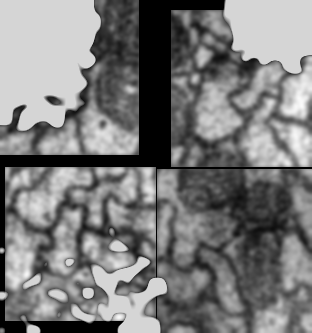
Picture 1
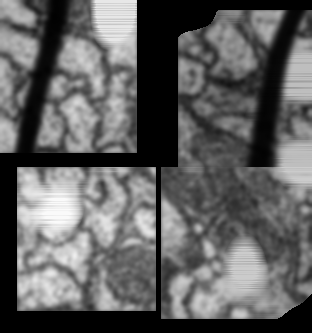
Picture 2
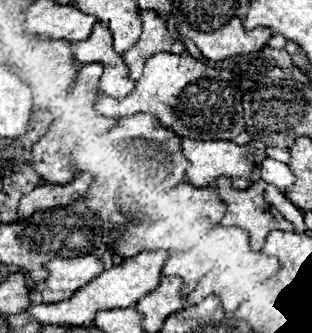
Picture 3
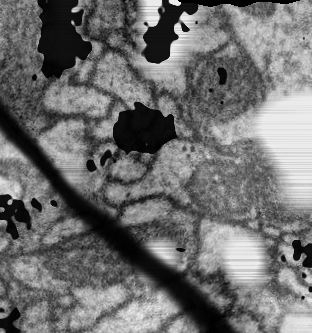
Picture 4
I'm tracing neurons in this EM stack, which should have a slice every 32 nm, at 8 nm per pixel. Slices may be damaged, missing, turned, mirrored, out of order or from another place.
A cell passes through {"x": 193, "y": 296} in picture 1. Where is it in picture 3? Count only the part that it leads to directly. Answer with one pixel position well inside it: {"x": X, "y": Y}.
{"x": 52, "y": 154}

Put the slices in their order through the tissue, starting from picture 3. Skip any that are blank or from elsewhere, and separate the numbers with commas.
3, 4, 2, 1

